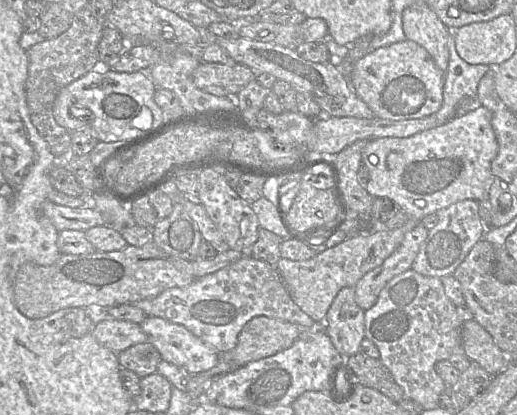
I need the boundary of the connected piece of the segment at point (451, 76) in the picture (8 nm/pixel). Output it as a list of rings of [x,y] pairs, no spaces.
[[[449,30],[447,46],[449,64],[445,74],[443,102],[440,109],[434,113],[437,123],[446,123],[451,120],[458,104],[464,98],[476,97],[480,80],[491,69],[488,65],[471,65],[459,56],[453,30]]]

